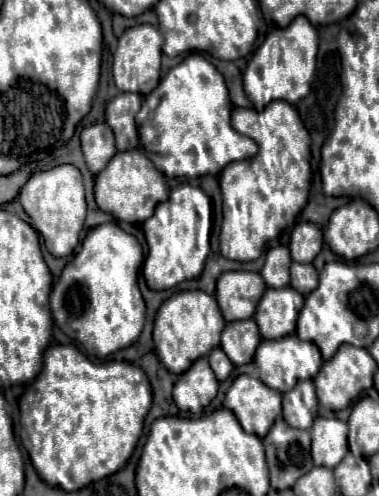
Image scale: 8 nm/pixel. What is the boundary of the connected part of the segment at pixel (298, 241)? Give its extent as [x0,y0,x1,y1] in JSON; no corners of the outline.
[290,223,322,263]

